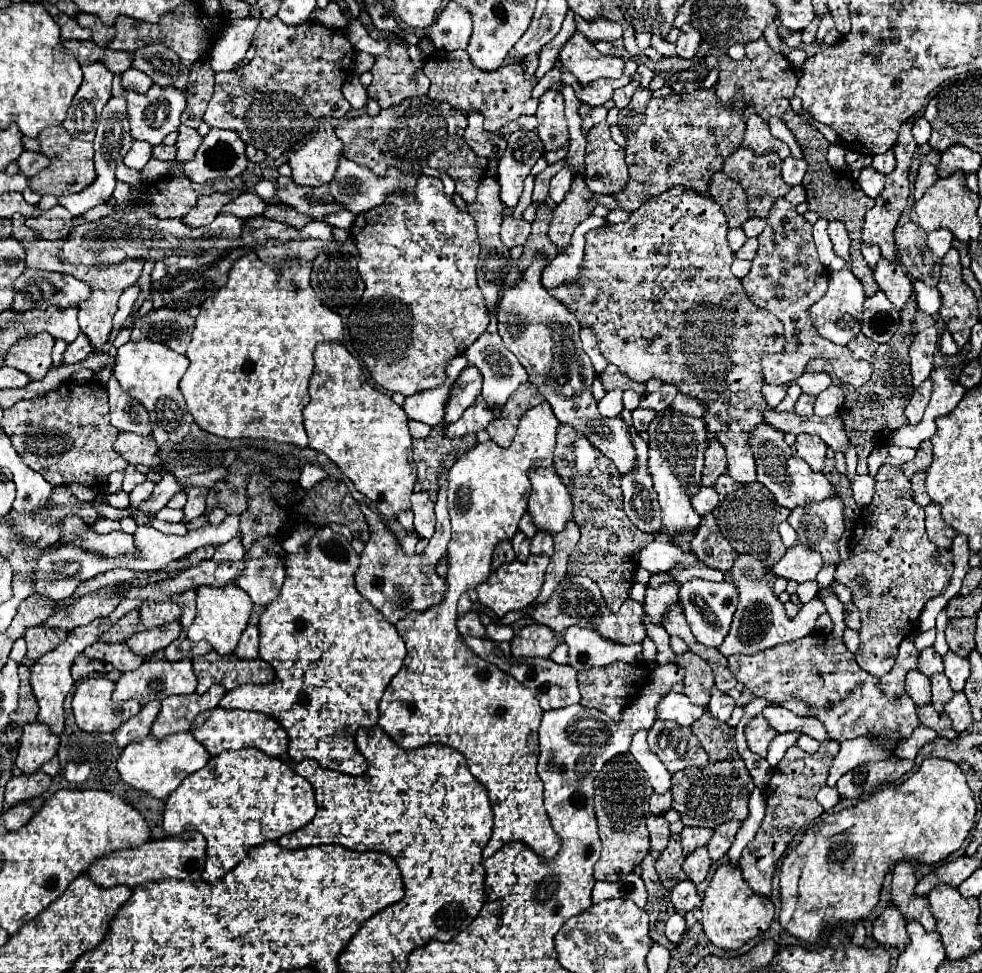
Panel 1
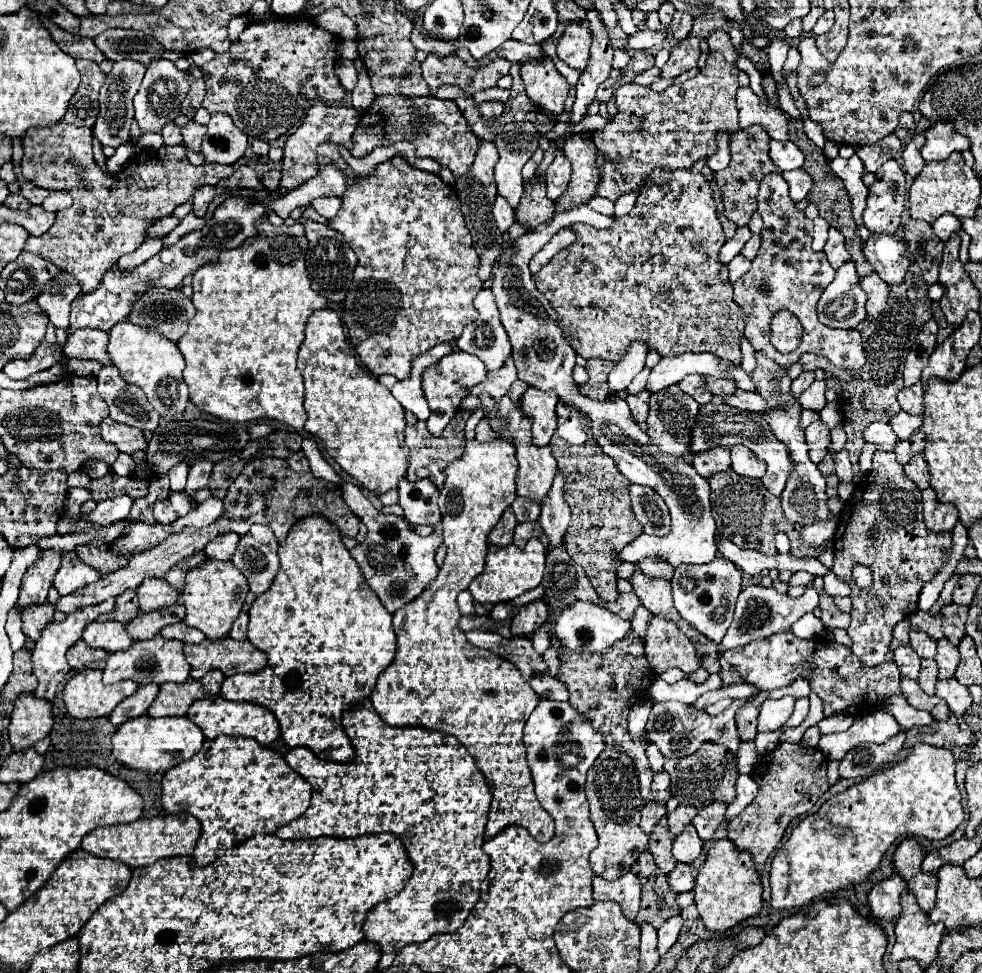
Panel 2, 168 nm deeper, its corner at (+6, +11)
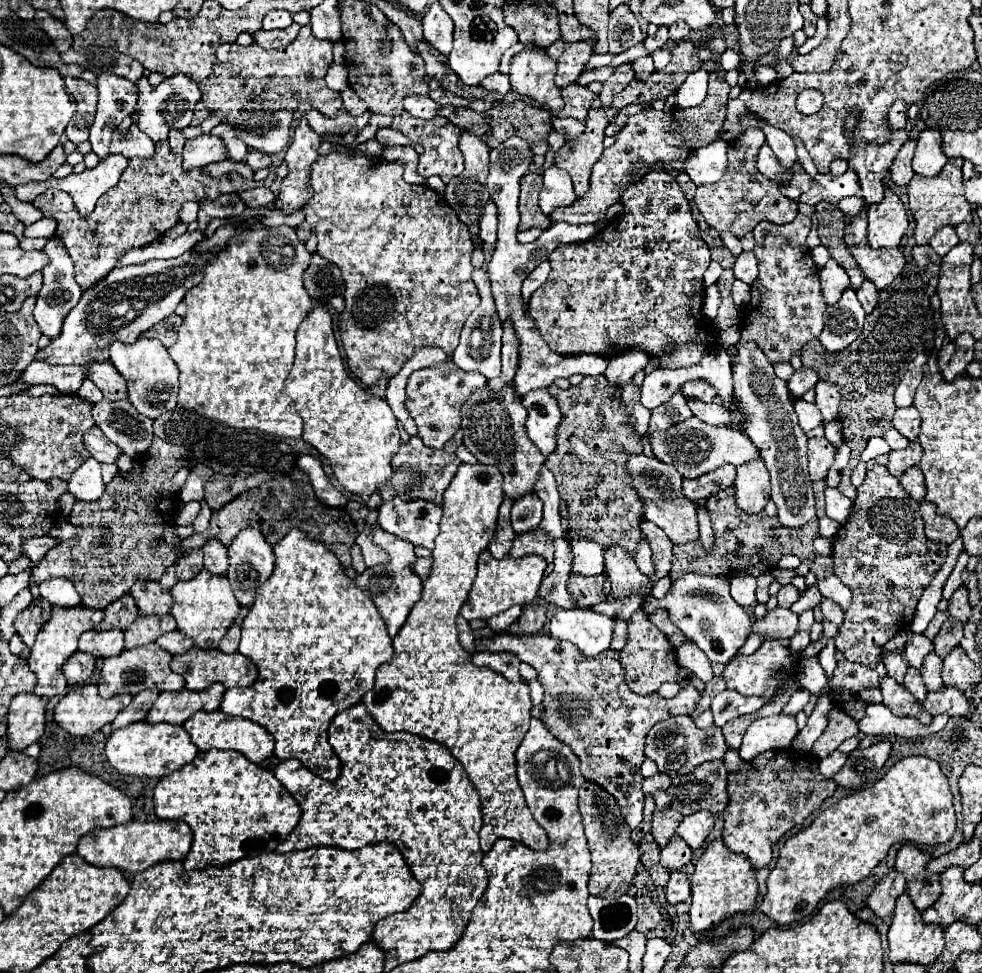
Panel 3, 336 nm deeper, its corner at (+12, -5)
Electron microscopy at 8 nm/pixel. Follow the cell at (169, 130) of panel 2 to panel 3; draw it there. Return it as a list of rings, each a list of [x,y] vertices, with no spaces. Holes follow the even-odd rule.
[[[173,130],[173,132],[169,132],[169,146],[171,146],[173,152],[181,154],[183,144],[185,144],[185,136],[183,136],[181,130]]]

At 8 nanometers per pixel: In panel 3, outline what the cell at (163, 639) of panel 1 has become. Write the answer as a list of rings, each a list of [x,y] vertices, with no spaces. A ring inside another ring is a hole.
[[[171,614],[165,616],[139,616],[129,628],[125,628],[125,648],[145,646],[157,640],[157,636],[175,630]]]

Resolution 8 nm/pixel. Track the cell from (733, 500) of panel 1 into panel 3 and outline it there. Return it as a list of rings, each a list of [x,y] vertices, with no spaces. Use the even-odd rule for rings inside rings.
[[[727,488],[719,494],[713,494],[705,502],[713,532],[715,532],[715,544],[711,550],[705,548],[691,548],[691,546],[673,546],[673,560],[671,560],[671,580],[679,580],[683,574],[695,572],[705,576],[733,576],[733,574],[751,574],[761,576],[769,570],[773,570],[781,556],[795,554],[801,558],[801,562],[807,562],[813,572],[817,572],[817,580],[823,580],[833,574],[833,560],[831,556],[815,556],[813,540],[817,538],[817,518],[813,518],[809,524],[801,528],[785,528],[777,518],[767,516],[765,512],[759,514],[745,514],[741,508],[737,508],[735,502],[735,490]]]

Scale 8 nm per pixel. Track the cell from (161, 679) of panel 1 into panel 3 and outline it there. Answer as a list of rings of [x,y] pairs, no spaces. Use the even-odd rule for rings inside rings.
[[[155,642],[153,644],[147,644],[147,646],[139,646],[139,648],[133,648],[133,650],[123,650],[121,654],[117,656],[107,656],[103,658],[103,666],[101,666],[101,672],[99,672],[99,694],[103,698],[113,698],[117,694],[139,694],[141,690],[145,688],[159,688],[161,692],[163,690],[181,690],[185,686],[185,680],[183,676],[175,674],[171,668],[169,668],[169,662],[171,662],[171,654],[163,648],[159,648]]]

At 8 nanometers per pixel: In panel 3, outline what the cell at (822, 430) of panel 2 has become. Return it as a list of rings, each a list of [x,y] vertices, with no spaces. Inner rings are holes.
[[[809,438],[809,474],[811,480],[823,480],[833,464],[835,446],[827,438]]]

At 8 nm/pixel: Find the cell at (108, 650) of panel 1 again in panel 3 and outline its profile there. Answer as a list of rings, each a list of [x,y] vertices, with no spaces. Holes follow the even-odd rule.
[[[111,628],[105,632],[85,632],[79,638],[79,650],[89,652],[97,658],[105,656],[117,656],[123,652],[123,630]]]

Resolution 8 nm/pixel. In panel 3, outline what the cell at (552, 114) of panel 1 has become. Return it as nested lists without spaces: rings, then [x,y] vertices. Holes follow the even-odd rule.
[[[525,46],[519,54],[513,56],[511,60],[511,88],[519,94],[525,94],[533,100],[543,100],[543,104],[547,106],[547,110],[551,110],[553,114],[559,114],[563,110],[563,100],[561,100],[561,90],[555,86],[553,78],[555,78],[555,70],[557,70],[557,62],[553,58],[547,56],[545,48],[537,48],[537,46]]]

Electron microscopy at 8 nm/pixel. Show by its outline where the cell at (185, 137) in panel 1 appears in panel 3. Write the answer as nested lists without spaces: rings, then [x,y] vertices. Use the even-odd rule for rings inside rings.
[[[203,134],[199,138],[187,140],[181,156],[183,156],[183,168],[191,170],[191,168],[205,168],[207,164],[225,160],[227,150],[219,136]]]

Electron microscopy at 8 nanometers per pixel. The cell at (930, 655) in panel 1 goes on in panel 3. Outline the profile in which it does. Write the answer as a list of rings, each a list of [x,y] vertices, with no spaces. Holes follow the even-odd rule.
[[[909,634],[907,644],[905,644],[905,660],[909,666],[921,668],[923,658],[933,650],[933,642],[925,634]]]

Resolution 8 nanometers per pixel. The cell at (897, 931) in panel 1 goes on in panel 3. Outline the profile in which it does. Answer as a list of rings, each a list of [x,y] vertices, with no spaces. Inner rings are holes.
[[[891,870],[873,890],[873,894],[869,896],[867,904],[869,908],[881,916],[881,918],[887,918],[893,914],[893,908],[895,908],[895,900],[899,898],[901,892],[905,892],[905,886],[907,886],[907,880],[905,876],[901,876],[901,872],[897,870]]]

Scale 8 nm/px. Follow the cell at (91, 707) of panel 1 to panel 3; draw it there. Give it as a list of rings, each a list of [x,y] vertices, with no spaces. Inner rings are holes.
[[[87,684],[87,686],[75,686],[69,694],[65,694],[59,704],[55,706],[55,722],[69,734],[75,736],[83,736],[83,734],[93,734],[99,732],[103,726],[111,724],[111,720],[131,702],[129,694],[121,694],[115,698],[101,698],[97,692],[95,684]]]

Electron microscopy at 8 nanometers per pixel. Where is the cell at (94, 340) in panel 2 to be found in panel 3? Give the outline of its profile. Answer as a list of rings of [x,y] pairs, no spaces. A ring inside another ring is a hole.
[[[93,362],[89,364],[89,378],[105,394],[107,400],[127,398],[127,386],[123,376],[113,368],[111,362]]]

